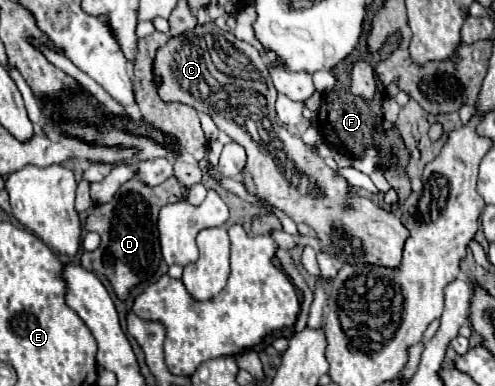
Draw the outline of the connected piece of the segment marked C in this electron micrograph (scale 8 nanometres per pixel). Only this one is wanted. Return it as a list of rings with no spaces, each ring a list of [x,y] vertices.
[[[213,22],[197,24],[193,30],[169,38],[169,42],[157,50],[153,60],[153,76],[157,80],[157,92],[163,100],[181,102],[195,108],[197,112],[209,114],[221,132],[243,144],[247,150],[247,164],[243,168],[243,184],[247,192],[285,212],[293,220],[307,220],[307,226],[317,232],[325,252],[333,260],[341,264],[375,264],[383,268],[399,268],[403,244],[407,240],[407,228],[403,226],[401,218],[397,214],[385,212],[367,198],[351,198],[349,184],[335,176],[333,168],[329,168],[309,146],[305,146],[299,136],[289,134],[285,126],[277,124],[277,90],[271,84],[263,56],[251,44],[235,38],[231,32],[221,30]]]

